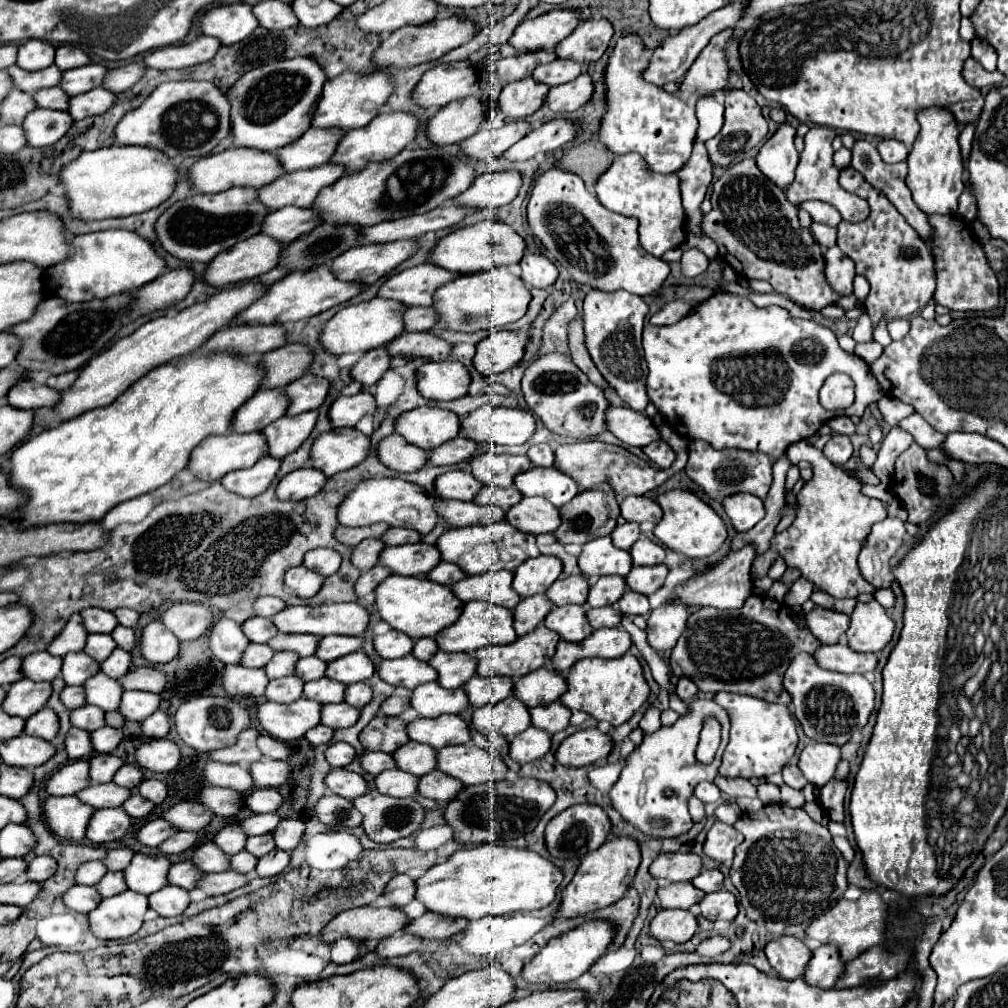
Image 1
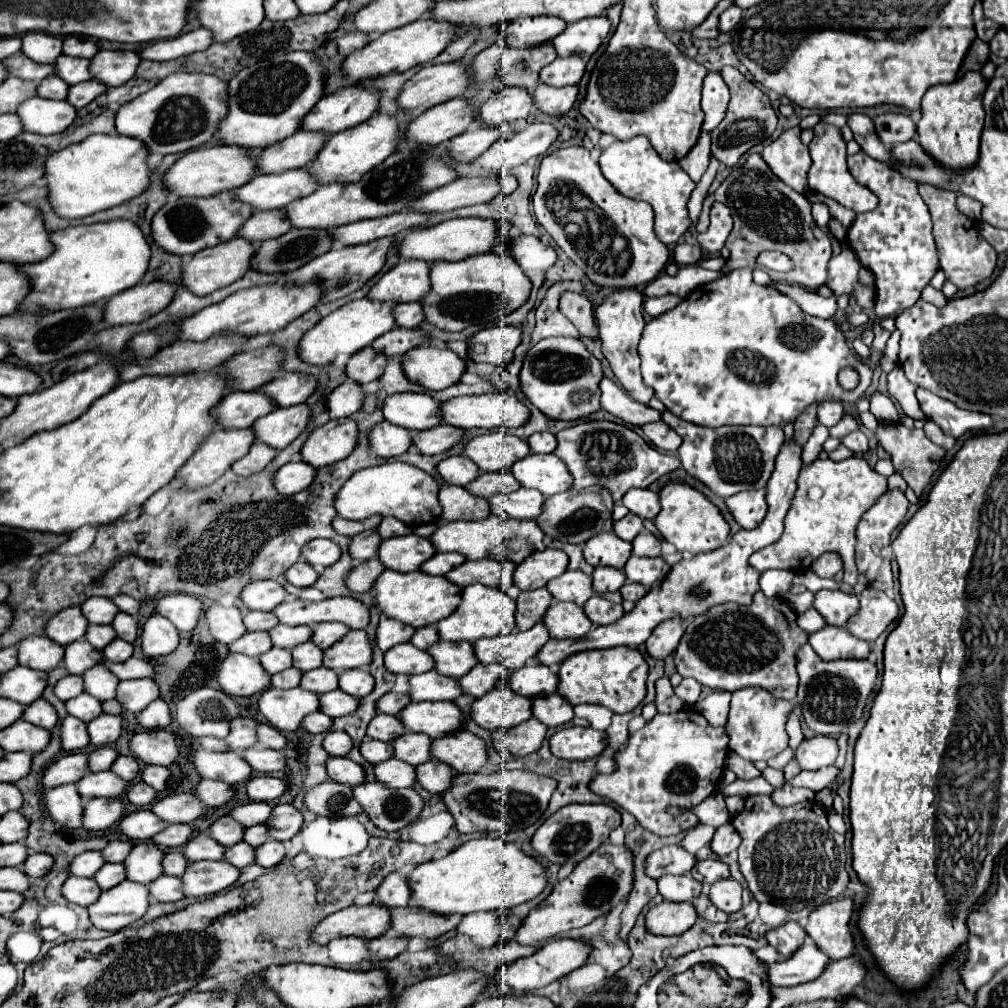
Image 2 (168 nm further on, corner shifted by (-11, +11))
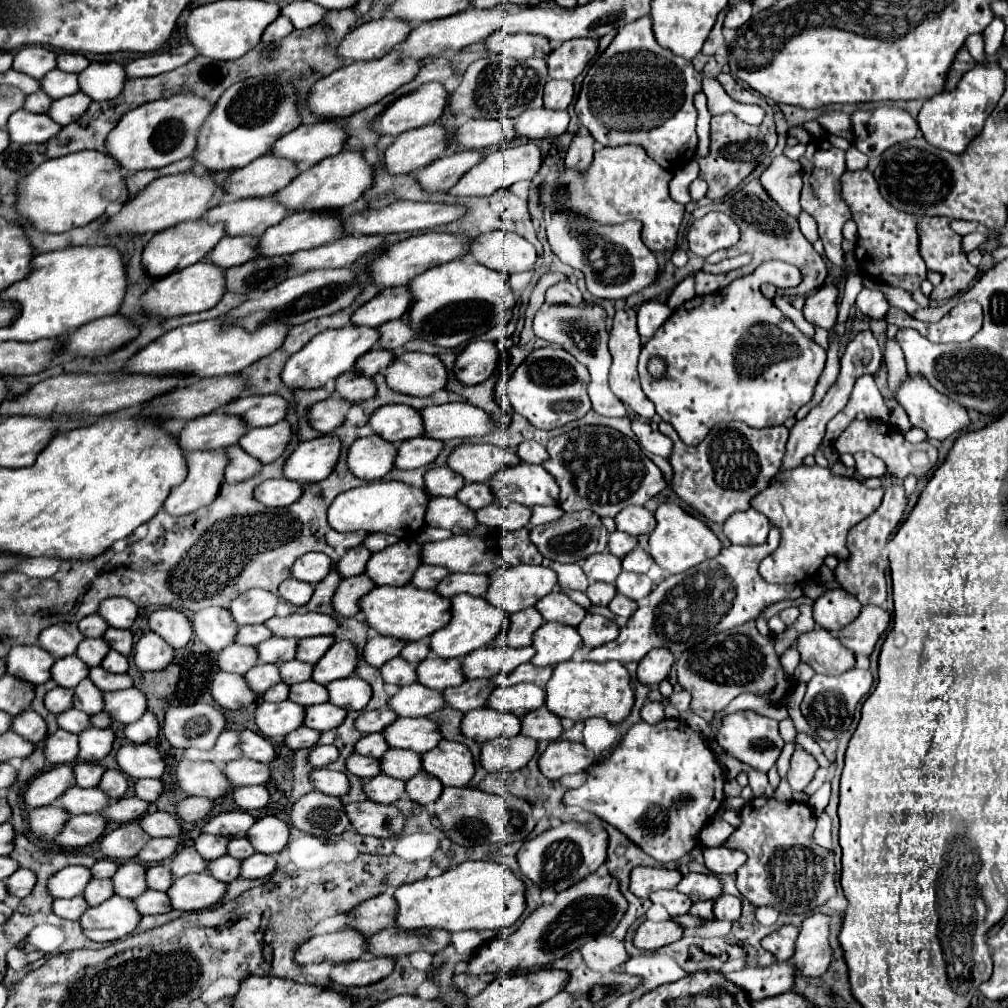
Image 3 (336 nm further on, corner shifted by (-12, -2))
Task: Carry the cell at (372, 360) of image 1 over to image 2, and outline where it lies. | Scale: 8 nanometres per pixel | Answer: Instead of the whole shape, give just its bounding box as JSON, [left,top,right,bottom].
[346,346,386,384]

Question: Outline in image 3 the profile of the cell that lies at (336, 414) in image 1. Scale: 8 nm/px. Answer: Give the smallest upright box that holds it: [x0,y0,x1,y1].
[305,397,351,433]

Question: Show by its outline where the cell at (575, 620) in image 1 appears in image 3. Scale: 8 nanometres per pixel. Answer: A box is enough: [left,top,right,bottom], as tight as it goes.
[531,623,583,667]

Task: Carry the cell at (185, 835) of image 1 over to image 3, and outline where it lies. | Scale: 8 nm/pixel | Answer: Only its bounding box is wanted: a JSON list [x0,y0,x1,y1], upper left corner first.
[135,837,177,865]

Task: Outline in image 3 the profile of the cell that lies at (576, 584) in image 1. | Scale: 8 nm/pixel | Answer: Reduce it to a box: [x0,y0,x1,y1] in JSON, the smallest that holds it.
[537,591,587,627]

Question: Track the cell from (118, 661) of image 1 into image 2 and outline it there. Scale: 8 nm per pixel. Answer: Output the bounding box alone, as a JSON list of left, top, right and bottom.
[102,638,134,662]

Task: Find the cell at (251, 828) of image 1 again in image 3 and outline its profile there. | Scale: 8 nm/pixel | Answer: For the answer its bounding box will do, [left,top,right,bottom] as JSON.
[201,811,255,839]

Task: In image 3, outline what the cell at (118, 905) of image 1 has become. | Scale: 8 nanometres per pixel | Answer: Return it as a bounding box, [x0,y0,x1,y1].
[79,895,141,943]

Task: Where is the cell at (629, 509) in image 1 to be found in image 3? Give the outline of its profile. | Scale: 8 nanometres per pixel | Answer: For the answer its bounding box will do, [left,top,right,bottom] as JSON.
[615,507,655,535]

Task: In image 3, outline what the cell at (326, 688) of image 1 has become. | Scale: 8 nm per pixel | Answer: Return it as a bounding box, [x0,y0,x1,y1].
[289,681,329,707]

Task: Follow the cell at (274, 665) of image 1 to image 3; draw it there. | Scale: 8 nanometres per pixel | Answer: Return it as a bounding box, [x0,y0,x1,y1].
[245,665,281,695]

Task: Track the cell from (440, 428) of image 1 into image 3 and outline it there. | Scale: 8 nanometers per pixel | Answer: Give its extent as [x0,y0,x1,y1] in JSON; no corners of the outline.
[369,405,423,441]

